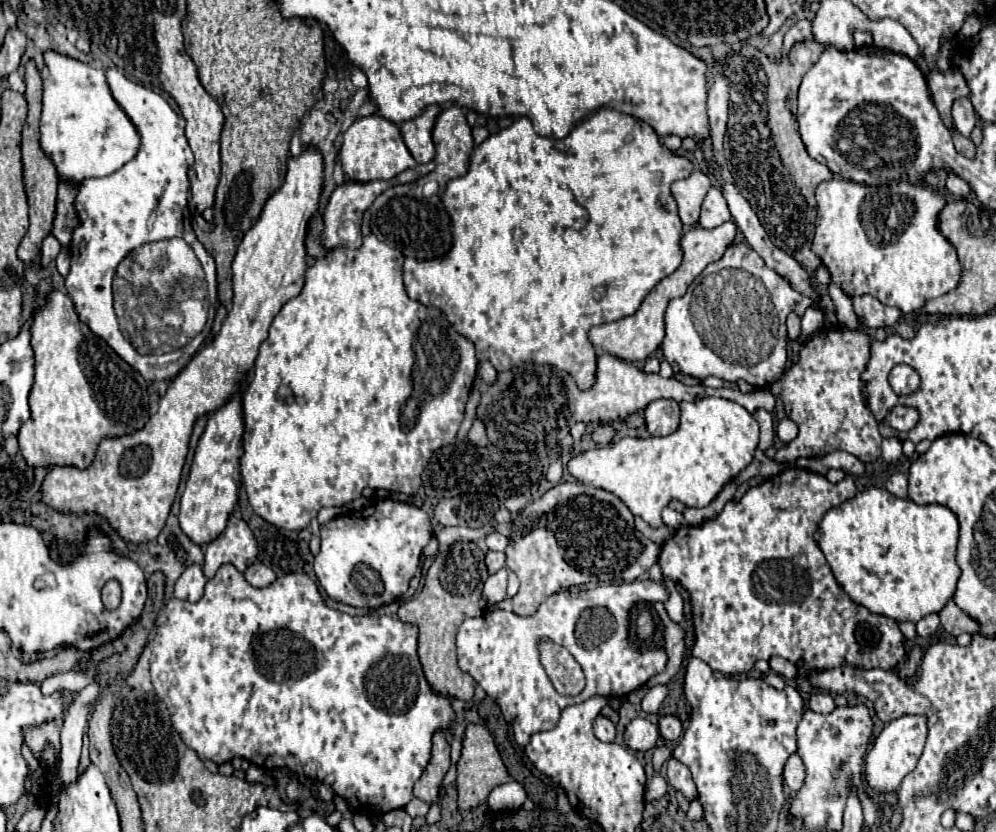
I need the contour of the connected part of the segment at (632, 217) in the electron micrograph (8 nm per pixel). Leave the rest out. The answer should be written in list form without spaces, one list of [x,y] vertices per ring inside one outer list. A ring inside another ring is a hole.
[[[600,109],[590,119],[582,121],[568,137],[564,139],[548,139],[536,135],[532,129],[530,119],[520,117],[516,119],[508,129],[490,135],[486,141],[474,147],[470,157],[470,169],[464,177],[452,179],[444,191],[444,205],[446,211],[450,211],[452,219],[452,231],[454,231],[454,247],[450,249],[450,255],[446,259],[438,259],[438,263],[418,263],[416,259],[404,261],[404,285],[412,299],[418,299],[426,305],[434,305],[442,309],[442,313],[454,323],[456,331],[466,335],[476,345],[476,357],[478,361],[492,361],[492,365],[498,371],[506,371],[512,365],[520,365],[524,361],[540,363],[540,365],[552,365],[558,367],[574,377],[578,387],[586,389],[594,385],[594,373],[596,373],[596,351],[594,345],[588,339],[588,329],[594,325],[618,321],[622,317],[634,315],[642,303],[642,299],[650,293],[650,289],[674,273],[682,263],[682,223],[678,217],[676,201],[672,197],[670,185],[678,179],[690,177],[694,171],[694,165],[690,159],[672,153],[664,147],[656,131],[626,113],[614,111],[614,109]]]

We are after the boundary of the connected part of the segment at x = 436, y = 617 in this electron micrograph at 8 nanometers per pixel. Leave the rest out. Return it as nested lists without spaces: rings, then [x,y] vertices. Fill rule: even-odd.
[[[458,541],[454,543],[448,551],[436,555],[434,563],[430,565],[428,573],[426,573],[426,581],[424,581],[424,589],[420,591],[420,595],[416,595],[412,601],[406,601],[400,605],[398,609],[398,617],[404,623],[414,623],[420,629],[418,635],[418,655],[420,655],[420,663],[424,665],[424,675],[428,679],[428,683],[432,685],[432,689],[440,695],[446,697],[456,697],[462,701],[470,701],[474,695],[474,679],[464,673],[458,667],[456,661],[456,631],[460,627],[460,623],[466,617],[476,617],[480,615],[480,597],[482,597],[482,585],[488,579],[488,571],[484,565],[484,553],[480,551],[480,547],[472,541]]]

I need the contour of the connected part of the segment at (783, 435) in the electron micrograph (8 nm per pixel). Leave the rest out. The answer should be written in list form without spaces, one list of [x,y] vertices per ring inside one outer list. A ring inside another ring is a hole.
[[[782,419],[776,427],[776,435],[782,443],[790,443],[794,439],[794,435],[798,435],[798,427],[794,427],[794,423],[790,423],[790,419]]]

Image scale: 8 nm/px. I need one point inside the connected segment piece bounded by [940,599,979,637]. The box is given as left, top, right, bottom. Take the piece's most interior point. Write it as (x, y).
(954, 621)

